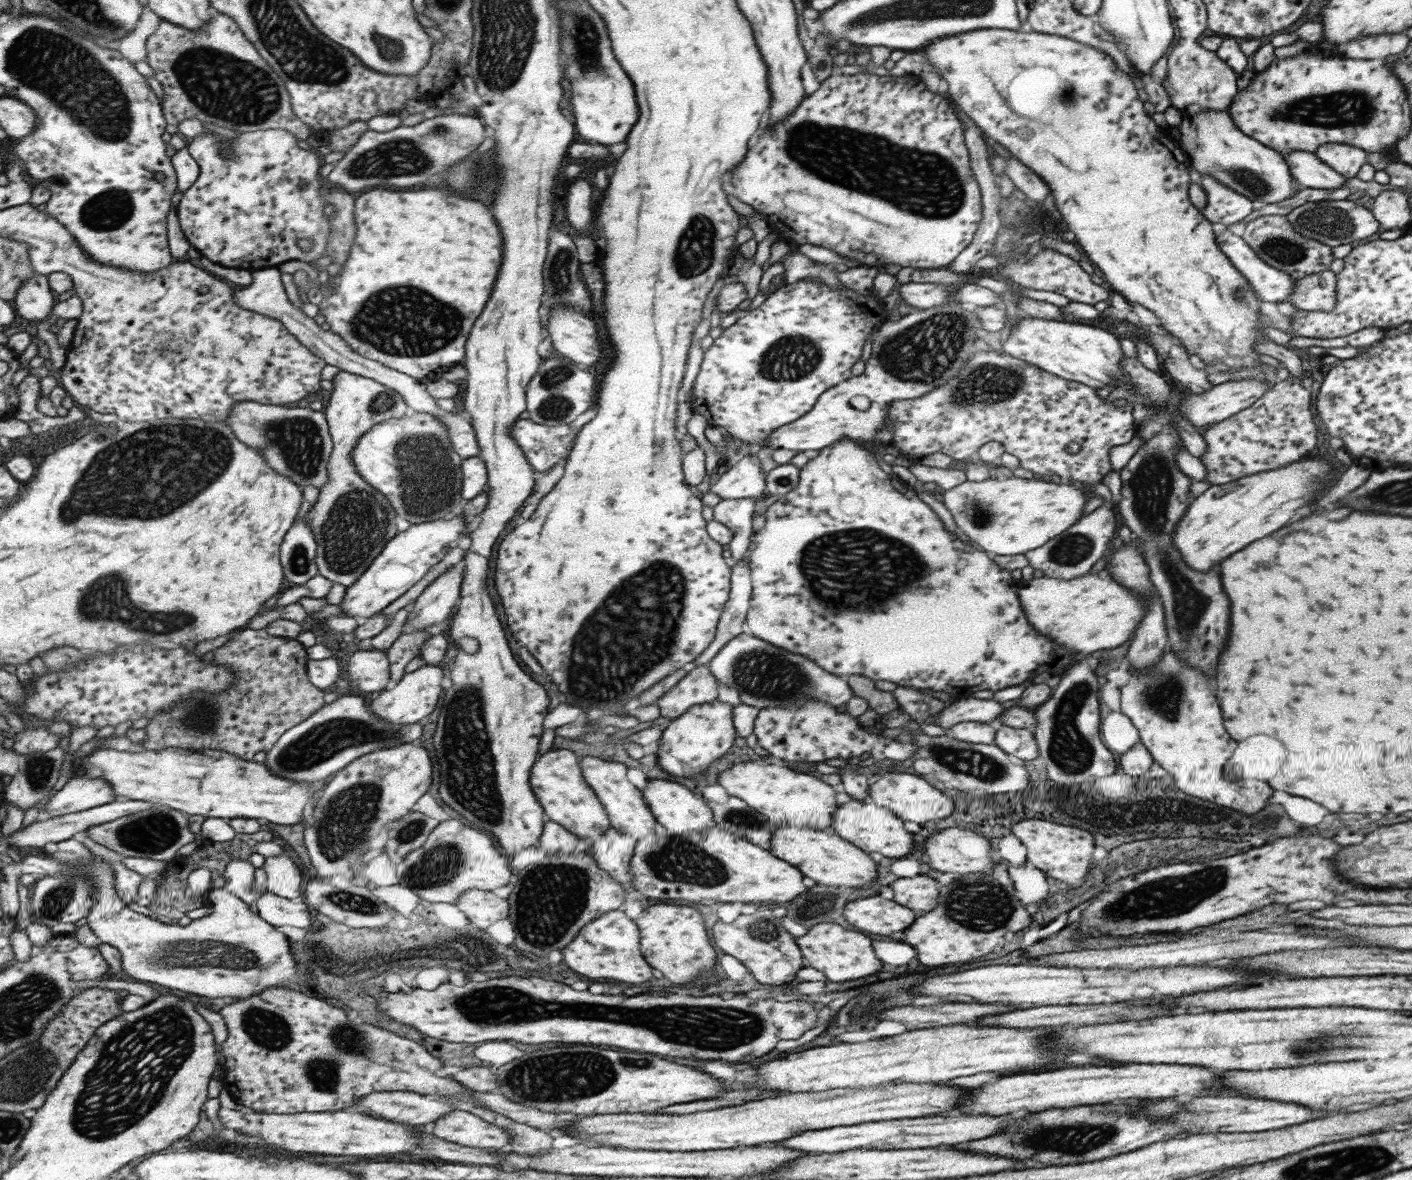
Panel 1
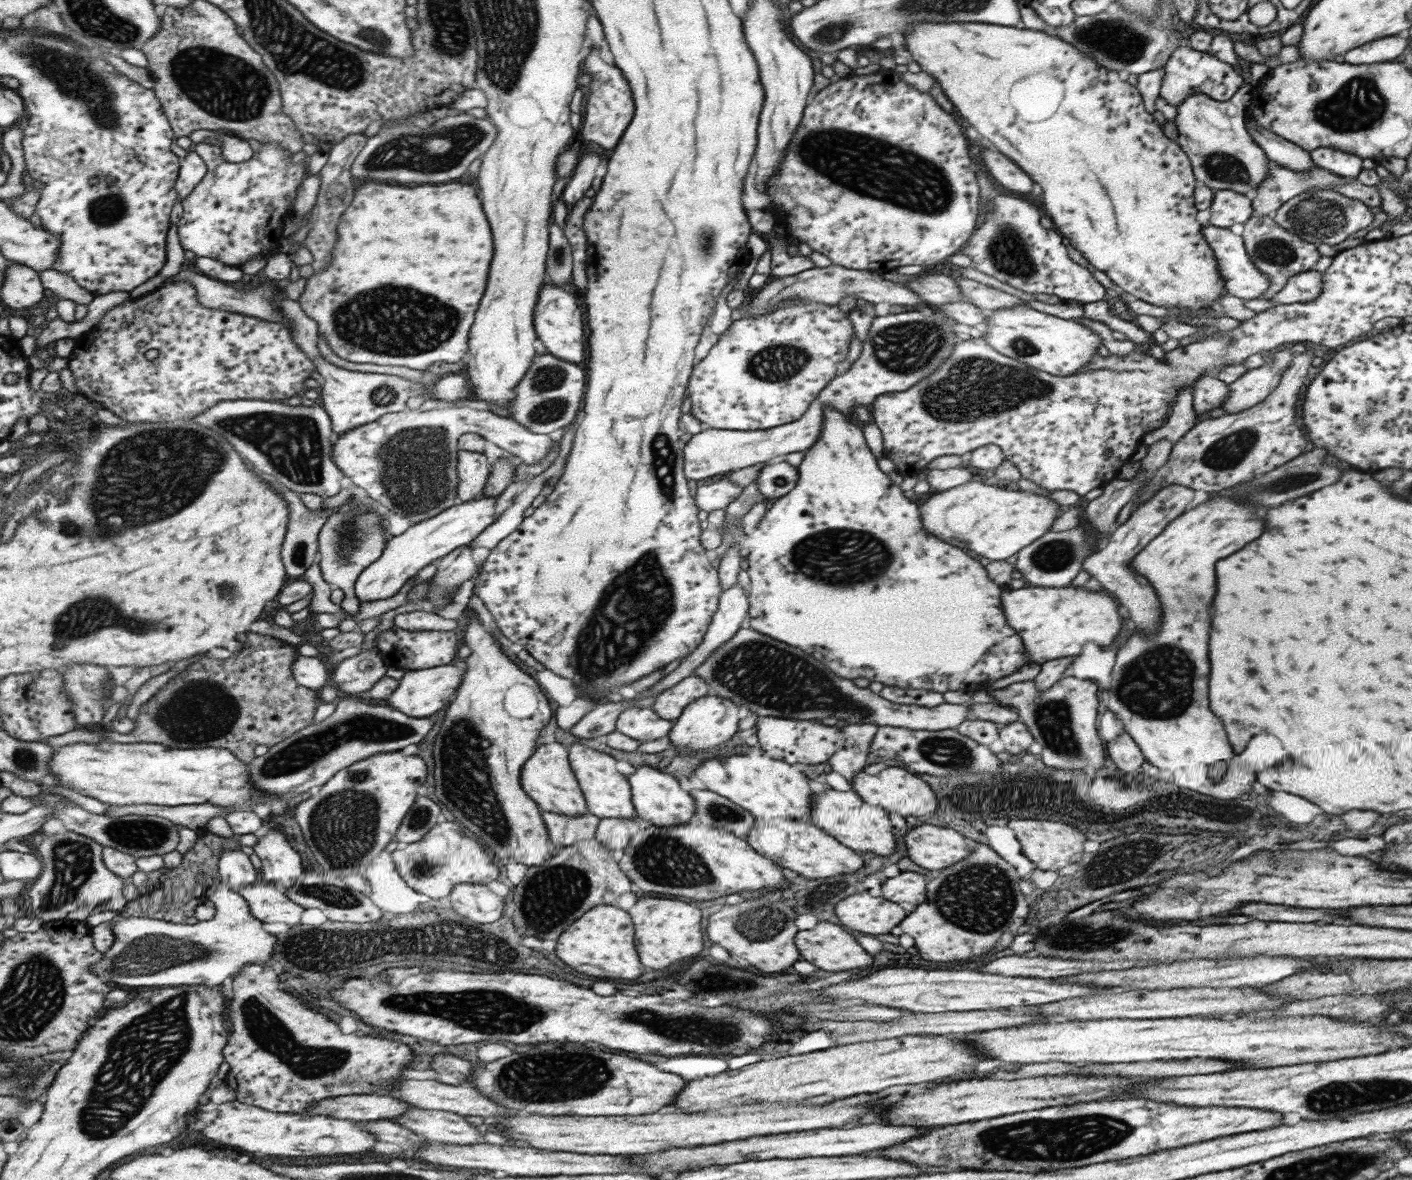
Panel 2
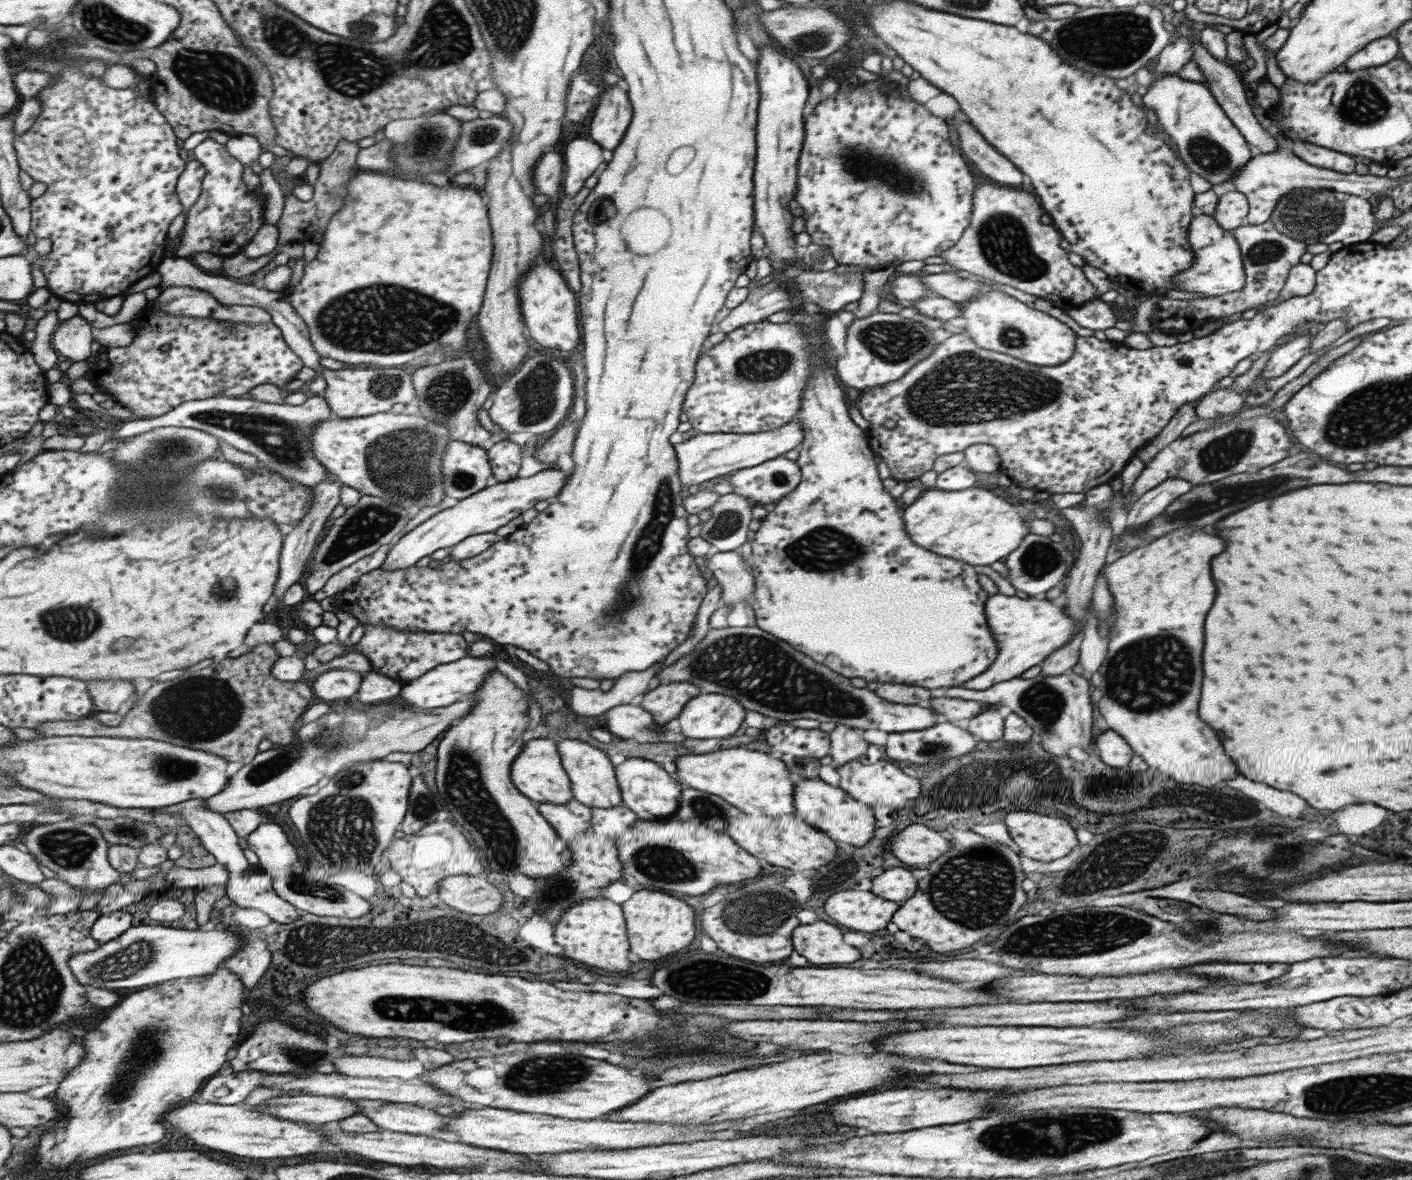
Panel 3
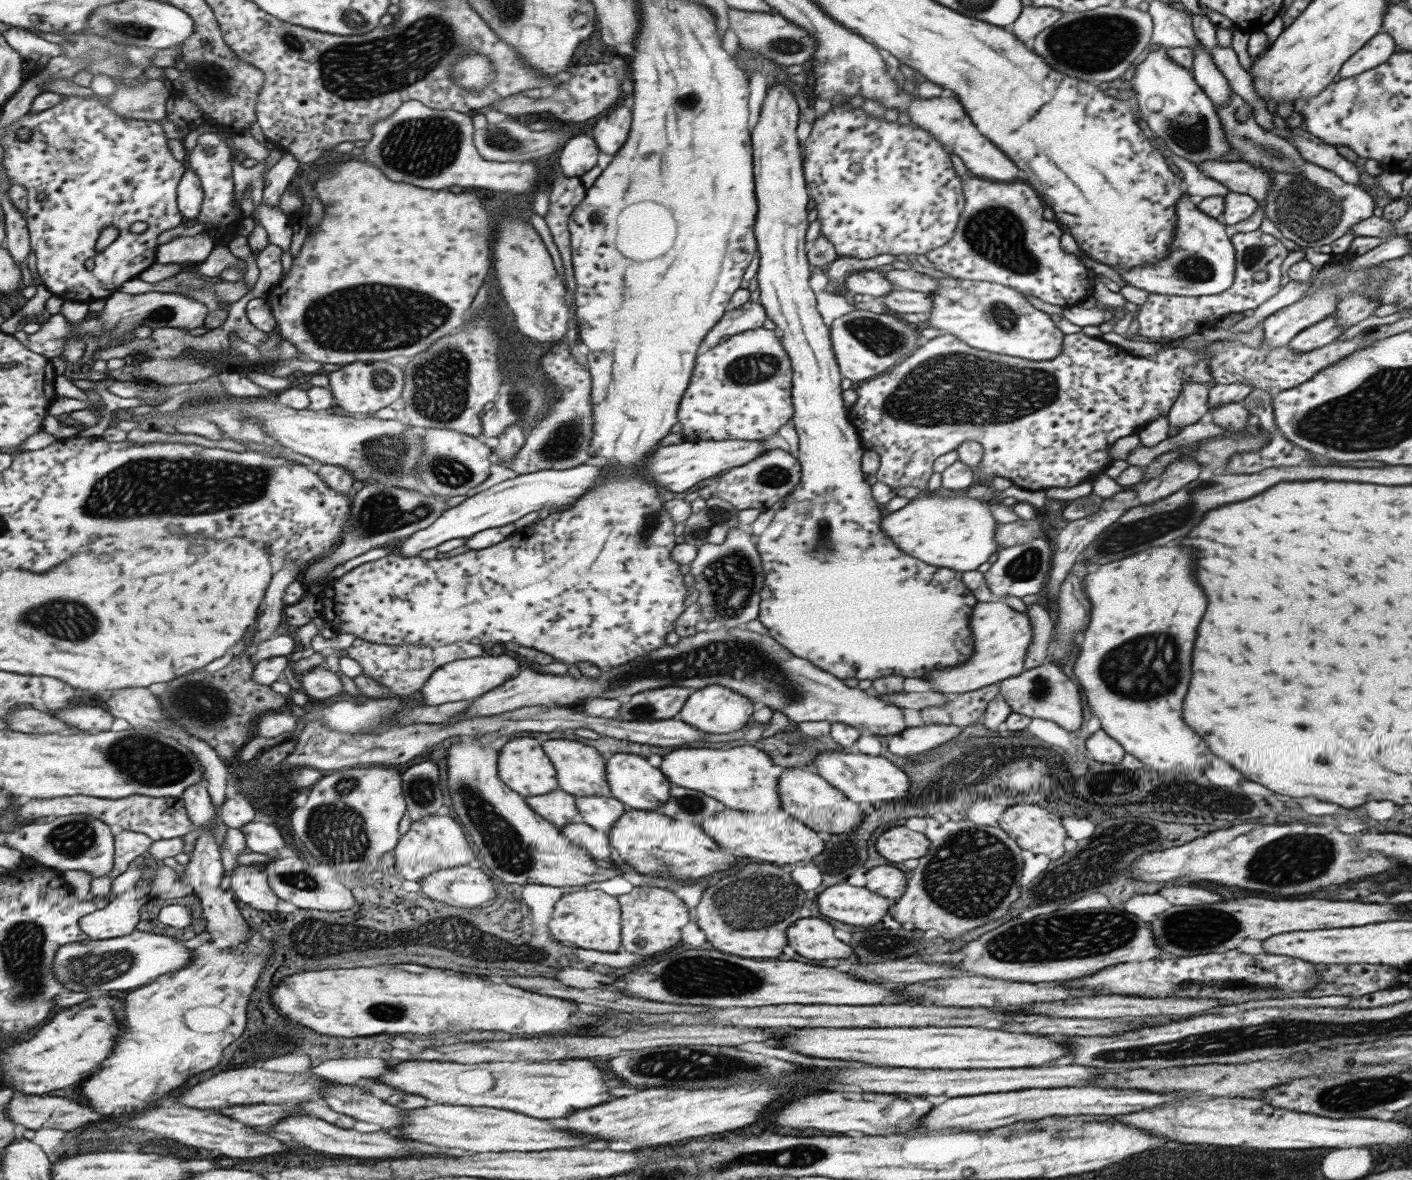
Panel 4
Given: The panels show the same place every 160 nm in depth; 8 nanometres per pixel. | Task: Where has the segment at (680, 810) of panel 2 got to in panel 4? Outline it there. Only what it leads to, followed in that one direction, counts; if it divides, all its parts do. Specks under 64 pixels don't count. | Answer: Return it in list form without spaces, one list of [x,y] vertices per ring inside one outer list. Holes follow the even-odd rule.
[[[618,752],[605,762],[605,776],[611,797],[624,804],[629,809],[654,811],[669,798],[670,782],[665,775],[656,767],[649,766],[646,759]]]

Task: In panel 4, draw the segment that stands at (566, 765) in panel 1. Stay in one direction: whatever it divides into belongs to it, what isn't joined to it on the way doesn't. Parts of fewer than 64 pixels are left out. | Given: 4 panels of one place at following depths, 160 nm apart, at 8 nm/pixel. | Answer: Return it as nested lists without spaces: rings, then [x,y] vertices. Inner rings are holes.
[[[514,738],[509,740],[499,753],[496,769],[499,778],[503,780],[512,792],[525,798],[527,796],[543,796],[547,792],[559,790],[555,780],[555,769],[549,764],[549,759],[543,754],[541,746],[533,738]]]

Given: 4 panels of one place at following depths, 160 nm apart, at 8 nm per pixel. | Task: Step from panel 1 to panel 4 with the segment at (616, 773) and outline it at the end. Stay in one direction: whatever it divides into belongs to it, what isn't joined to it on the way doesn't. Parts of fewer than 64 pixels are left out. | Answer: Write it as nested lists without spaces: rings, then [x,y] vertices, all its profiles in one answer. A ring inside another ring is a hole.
[[[547,740],[543,742],[543,752],[555,769],[555,780],[560,790],[574,798],[579,796],[611,797],[606,783],[603,758],[590,745],[573,740]]]

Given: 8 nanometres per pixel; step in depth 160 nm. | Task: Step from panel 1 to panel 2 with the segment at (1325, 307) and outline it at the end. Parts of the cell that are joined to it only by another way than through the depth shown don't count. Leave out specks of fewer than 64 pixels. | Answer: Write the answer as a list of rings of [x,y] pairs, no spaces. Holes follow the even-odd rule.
[[[1314,269],[1297,272],[1270,298],[1270,302],[1277,305],[1309,302],[1321,292],[1321,284],[1321,272]]]

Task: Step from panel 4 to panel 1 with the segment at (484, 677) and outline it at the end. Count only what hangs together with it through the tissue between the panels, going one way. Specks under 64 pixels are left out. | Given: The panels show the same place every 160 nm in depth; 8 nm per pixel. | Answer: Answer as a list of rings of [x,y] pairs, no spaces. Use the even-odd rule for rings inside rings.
[[[423,665],[412,672],[405,673],[391,689],[385,689],[371,703],[372,711],[386,721],[393,724],[413,724],[423,716],[435,710],[435,702],[441,694],[441,680],[443,680],[441,665]]]

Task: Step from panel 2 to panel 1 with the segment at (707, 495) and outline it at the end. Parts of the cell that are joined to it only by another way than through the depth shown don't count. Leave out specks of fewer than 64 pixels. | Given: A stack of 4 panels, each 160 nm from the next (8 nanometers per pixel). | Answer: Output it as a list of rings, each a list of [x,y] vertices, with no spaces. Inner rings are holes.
[[[751,453],[745,454],[725,471],[719,479],[711,484],[708,492],[720,500],[737,500],[738,498],[762,498],[765,493],[764,476],[759,465],[751,461]]]

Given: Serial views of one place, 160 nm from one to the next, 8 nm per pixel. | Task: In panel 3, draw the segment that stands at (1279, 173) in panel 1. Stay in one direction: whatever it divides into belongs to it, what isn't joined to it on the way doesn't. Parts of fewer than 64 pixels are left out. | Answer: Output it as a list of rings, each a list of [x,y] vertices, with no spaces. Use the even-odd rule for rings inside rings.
[[[1161,75],[1150,82],[1142,102],[1153,110],[1163,135],[1173,140],[1184,166],[1211,185],[1230,181],[1232,174],[1253,156],[1254,151],[1203,83],[1183,80],[1177,75]]]

